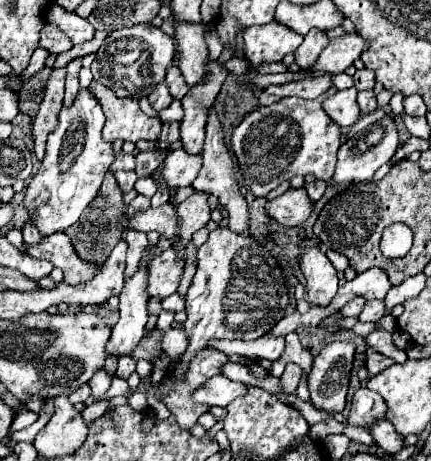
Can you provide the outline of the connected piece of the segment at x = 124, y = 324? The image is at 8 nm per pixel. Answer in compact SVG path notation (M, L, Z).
M149 249L145 251L141 259L139 271L125 281L125 287L121 291L121 303L119 303L119 321L111 331L111 337L107 341L107 357L119 357L119 355L131 355L139 341L145 335L145 323L149 319L147 315L147 291L143 281L143 269L149 261Z

